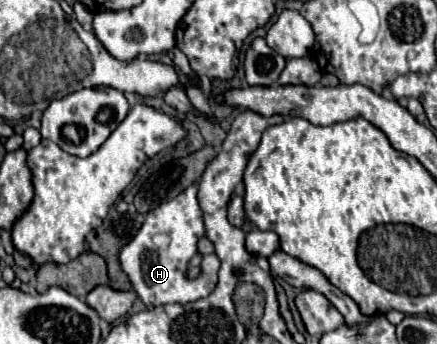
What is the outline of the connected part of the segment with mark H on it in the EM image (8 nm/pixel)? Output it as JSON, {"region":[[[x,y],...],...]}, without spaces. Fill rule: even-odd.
{"region":[[[190,185],[184,193],[166,201],[152,209],[146,215],[144,225],[140,227],[138,235],[120,251],[120,263],[126,271],[134,291],[142,299],[146,307],[158,307],[164,303],[192,303],[206,295],[210,295],[218,281],[220,259],[216,255],[202,257],[202,275],[196,281],[186,277],[188,261],[198,253],[198,239],[204,237],[204,217],[198,205],[198,187]],[[154,237],[168,237],[166,243],[154,243]]]}

